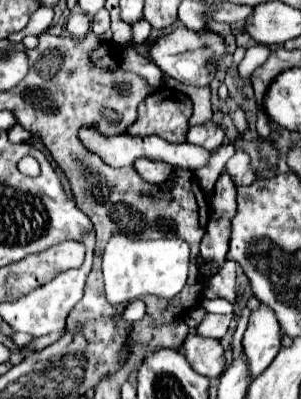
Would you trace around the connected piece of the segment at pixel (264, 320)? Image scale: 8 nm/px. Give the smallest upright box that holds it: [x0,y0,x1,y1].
[243,305,281,381]

